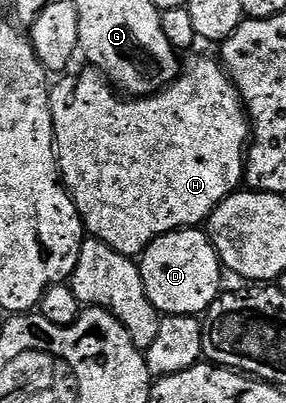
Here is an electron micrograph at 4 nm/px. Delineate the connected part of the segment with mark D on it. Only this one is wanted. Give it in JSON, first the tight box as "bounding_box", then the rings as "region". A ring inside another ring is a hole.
{"bounding_box":[139,227,223,316],"region":[[[200,227],[181,228],[178,232],[168,232],[155,238],[141,253],[139,267],[143,286],[147,290],[147,298],[151,298],[151,306],[165,316],[196,316],[209,311],[209,307],[217,301],[223,291],[221,285],[221,272],[223,265],[213,243],[209,241],[208,231]]]}

